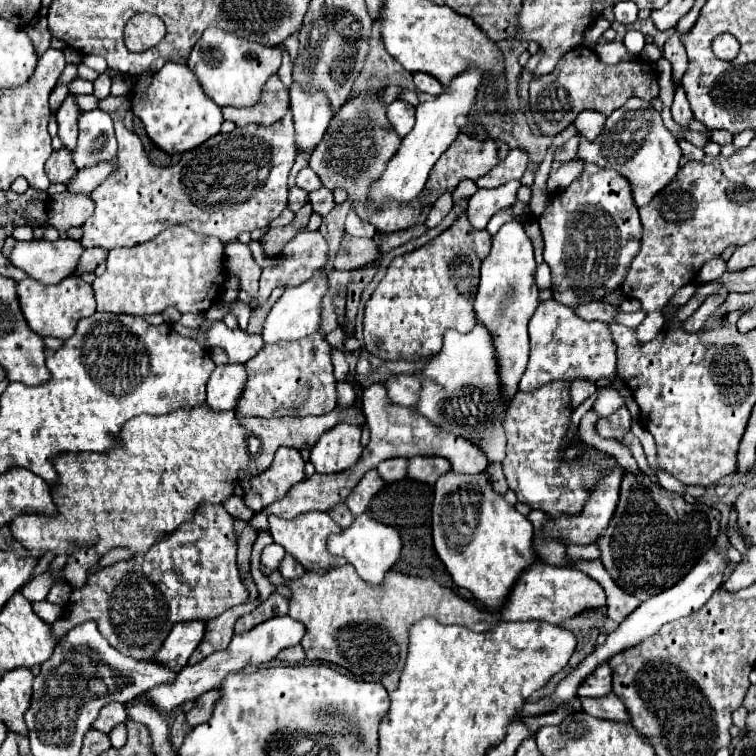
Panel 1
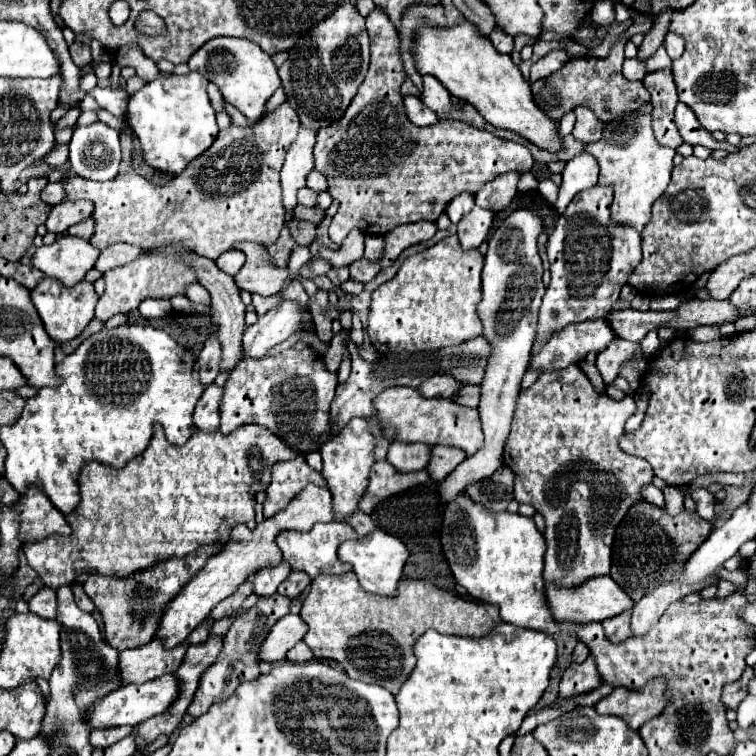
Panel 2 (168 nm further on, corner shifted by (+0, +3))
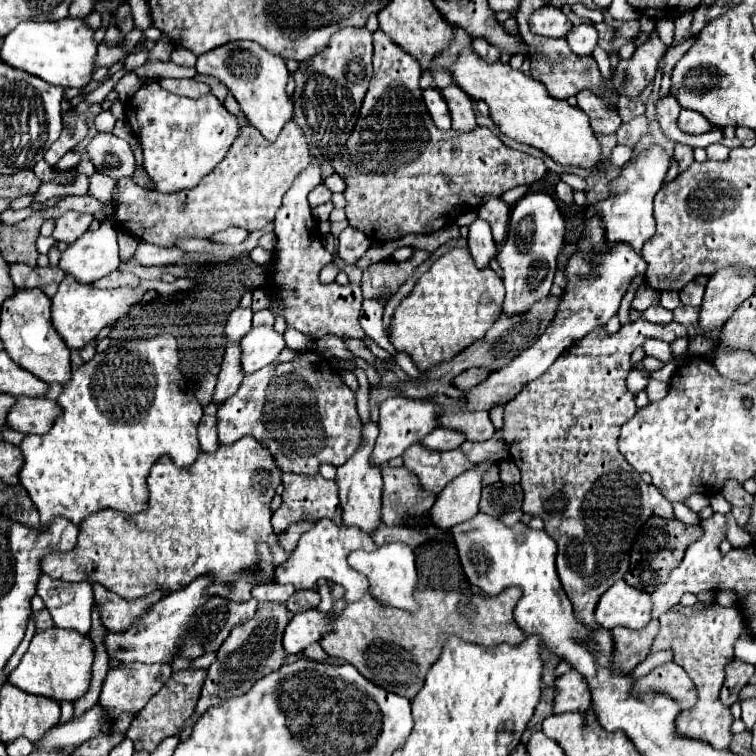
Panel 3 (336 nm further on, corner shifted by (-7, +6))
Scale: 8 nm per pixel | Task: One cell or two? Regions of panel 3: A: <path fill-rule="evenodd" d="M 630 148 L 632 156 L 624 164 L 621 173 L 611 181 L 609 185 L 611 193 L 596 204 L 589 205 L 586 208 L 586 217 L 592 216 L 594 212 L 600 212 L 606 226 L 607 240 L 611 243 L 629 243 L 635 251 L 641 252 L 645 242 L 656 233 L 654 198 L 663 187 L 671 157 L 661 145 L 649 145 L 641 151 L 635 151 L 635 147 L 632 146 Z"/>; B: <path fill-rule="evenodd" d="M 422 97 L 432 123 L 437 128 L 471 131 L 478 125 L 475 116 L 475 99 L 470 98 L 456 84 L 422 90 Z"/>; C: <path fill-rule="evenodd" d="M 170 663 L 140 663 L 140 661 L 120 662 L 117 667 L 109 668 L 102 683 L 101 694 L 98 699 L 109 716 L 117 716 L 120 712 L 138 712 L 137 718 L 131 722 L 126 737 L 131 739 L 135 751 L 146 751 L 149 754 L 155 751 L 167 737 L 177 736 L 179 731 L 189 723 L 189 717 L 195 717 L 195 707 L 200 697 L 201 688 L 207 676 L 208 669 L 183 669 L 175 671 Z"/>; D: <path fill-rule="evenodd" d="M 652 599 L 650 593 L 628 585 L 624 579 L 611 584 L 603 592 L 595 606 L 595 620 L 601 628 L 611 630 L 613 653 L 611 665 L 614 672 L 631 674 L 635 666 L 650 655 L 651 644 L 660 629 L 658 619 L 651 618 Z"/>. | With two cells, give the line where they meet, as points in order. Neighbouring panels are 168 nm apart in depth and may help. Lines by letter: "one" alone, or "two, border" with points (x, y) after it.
A: one
B: two, border (438, 88), (438, 92), (448, 109), (452, 127)
C: two, border (173, 673), (156, 693), (138, 712)
D: two, border (651, 620), (641, 628), (618, 625), (611, 630)

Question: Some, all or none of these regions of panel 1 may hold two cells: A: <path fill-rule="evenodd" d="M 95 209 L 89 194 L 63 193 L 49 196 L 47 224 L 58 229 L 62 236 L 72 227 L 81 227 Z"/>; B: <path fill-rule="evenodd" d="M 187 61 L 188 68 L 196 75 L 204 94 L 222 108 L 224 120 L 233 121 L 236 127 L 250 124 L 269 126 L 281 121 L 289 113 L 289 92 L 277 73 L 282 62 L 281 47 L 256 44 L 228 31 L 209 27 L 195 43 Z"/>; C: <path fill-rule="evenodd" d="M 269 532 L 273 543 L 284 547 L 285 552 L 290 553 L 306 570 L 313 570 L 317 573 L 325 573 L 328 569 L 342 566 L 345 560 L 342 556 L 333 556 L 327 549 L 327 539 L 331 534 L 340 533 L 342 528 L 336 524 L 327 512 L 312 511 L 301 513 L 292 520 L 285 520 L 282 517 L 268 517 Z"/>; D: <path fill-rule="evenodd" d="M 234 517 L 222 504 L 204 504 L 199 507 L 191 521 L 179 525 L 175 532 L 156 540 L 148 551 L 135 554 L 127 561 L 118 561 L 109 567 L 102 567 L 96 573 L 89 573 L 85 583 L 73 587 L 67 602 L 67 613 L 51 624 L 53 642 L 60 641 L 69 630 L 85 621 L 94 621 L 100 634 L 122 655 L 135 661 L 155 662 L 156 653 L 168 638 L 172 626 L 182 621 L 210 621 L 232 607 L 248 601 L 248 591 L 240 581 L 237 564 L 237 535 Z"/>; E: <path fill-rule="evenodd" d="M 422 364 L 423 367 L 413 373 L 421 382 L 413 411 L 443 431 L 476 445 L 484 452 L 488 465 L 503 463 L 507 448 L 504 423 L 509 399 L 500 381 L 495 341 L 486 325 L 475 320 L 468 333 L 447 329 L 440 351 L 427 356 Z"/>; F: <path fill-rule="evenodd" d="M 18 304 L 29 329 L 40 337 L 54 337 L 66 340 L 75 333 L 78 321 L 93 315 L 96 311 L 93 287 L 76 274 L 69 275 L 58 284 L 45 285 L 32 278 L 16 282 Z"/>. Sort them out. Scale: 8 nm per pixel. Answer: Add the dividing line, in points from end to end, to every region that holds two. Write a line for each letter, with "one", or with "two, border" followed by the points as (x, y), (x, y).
A: one
B: two, border (276, 73), (263, 84), (260, 96), (253, 104), (243, 107), (226, 105), (222, 108)
C: one
D: one
E: one
F: one

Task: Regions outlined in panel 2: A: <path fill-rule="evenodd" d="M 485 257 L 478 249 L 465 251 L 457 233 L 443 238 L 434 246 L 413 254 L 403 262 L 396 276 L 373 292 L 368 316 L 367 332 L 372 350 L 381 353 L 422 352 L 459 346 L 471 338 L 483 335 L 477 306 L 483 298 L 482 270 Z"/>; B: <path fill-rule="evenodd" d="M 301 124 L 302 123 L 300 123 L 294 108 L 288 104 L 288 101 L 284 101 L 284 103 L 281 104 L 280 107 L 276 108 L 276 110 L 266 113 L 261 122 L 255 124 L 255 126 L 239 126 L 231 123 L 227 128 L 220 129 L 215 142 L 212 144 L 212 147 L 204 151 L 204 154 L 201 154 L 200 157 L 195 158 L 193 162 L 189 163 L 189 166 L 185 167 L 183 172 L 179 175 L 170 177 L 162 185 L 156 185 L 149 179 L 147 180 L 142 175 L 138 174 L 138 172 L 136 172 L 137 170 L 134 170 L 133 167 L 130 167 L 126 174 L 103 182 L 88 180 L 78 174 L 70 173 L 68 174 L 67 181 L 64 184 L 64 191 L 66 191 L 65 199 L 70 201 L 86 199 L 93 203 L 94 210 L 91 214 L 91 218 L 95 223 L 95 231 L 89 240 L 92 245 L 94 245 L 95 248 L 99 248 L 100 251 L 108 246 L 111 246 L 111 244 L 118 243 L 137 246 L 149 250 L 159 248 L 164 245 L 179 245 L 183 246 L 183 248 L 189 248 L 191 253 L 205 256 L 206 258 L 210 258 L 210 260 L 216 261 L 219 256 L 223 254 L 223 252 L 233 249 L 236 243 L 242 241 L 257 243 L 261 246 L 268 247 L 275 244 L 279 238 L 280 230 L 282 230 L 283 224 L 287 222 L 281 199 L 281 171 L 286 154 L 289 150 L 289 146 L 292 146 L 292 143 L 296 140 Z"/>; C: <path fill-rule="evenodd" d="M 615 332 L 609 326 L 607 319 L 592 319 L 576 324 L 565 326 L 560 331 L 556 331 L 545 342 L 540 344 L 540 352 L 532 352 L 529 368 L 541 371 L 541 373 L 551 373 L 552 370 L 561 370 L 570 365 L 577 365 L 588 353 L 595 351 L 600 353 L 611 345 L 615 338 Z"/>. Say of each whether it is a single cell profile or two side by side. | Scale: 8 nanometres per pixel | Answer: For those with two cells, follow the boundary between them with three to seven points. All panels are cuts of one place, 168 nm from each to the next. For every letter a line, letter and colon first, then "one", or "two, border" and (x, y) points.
A: one
B: one
C: one

